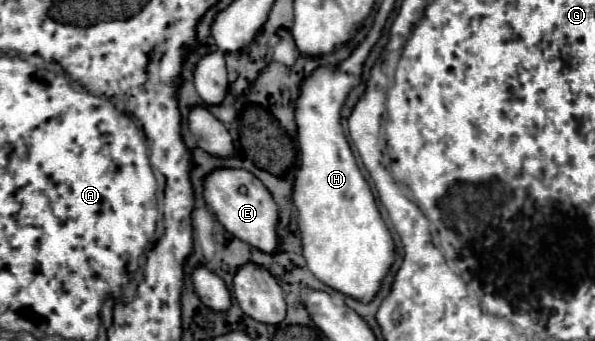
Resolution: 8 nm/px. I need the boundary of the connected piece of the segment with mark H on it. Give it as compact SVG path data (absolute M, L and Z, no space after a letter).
M373 23L365 39L345 61L337 67L317 67L305 77L301 93L295 99L299 173L293 179L291 203L297 209L303 257L317 279L363 303L375 297L381 279L393 263L395 245L343 135L341 107L349 89L361 81L363 61L379 39L379 33L379 23Z

